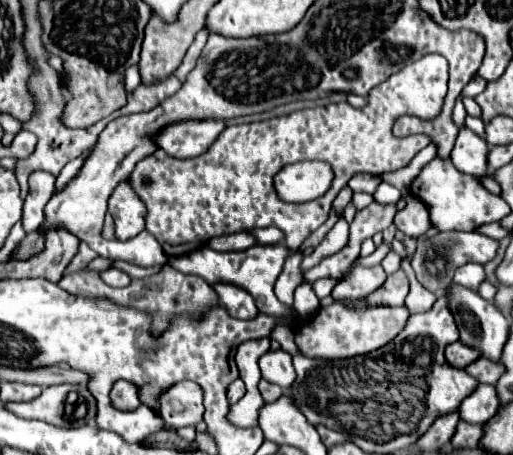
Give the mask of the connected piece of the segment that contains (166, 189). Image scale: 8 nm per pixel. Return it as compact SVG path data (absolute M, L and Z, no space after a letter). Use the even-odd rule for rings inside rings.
M426 55L420 61L404 67L396 75L392 75L386 83L378 85L376 91L370 91L368 95L368 107L366 109L354 109L348 103L332 103L328 107L314 107L314 109L302 109L294 111L290 115L258 121L258 123L244 123L244 125L232 125L226 127L220 137L212 143L212 147L192 159L176 159L166 155L164 151L154 151L148 157L144 157L136 169L130 175L132 187L138 189L138 195L144 199L148 207L146 215L146 229L156 237L156 241L162 245L164 253L168 257L188 255L196 251L198 247L206 245L212 237L220 235L232 235L240 231L252 231L258 227L278 227L286 233L286 245L290 249L298 249L304 239L316 231L330 213L332 201L348 185L352 175L356 173L372 173L372 175L384 175L398 171L406 167L414 155L424 149L430 143L430 137L422 139L398 139L392 135L392 119L400 115L416 115L420 119L436 119L442 111L444 97L448 91L448 61L438 55ZM306 159L318 159L326 161L334 169L334 183L326 195L319 199L306 203L286 203L276 195L274 189L274 175L288 163L294 161L306 161Z

